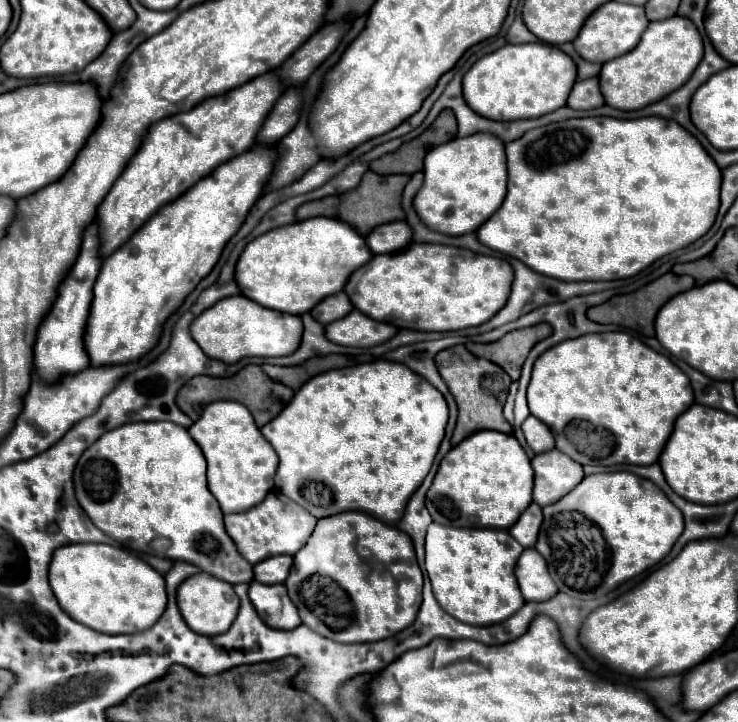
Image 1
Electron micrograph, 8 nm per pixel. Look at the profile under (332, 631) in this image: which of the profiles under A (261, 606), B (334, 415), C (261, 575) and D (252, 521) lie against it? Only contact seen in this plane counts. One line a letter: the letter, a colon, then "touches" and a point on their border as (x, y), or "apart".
A: touches (293, 602)
B: touches (362, 511)
C: touches (290, 569)
D: touches (308, 538)

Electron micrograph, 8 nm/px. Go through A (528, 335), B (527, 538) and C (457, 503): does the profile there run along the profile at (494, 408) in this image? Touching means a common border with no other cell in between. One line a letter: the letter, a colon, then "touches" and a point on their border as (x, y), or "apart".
A: touches (489, 360)
B: apart
C: touches (480, 430)

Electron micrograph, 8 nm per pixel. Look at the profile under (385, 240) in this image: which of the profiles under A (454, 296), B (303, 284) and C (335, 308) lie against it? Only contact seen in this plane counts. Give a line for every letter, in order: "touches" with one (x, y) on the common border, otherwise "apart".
A: touches (394, 252)
B: touches (369, 247)
C: apart

